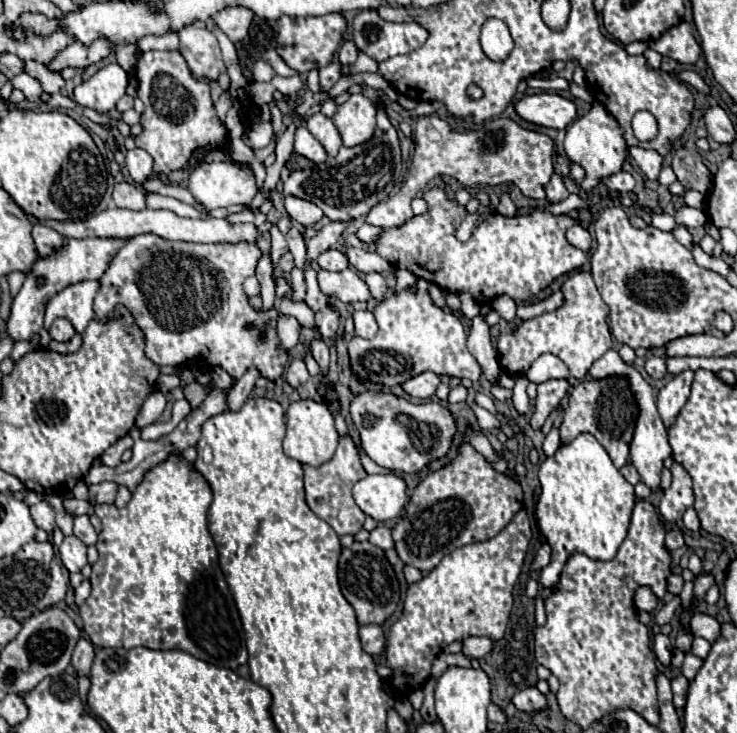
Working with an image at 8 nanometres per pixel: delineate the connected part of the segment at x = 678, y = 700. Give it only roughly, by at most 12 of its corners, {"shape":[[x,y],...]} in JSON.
{"shape":[[674,677],[674,707],[682,709],[688,697],[688,679]]}

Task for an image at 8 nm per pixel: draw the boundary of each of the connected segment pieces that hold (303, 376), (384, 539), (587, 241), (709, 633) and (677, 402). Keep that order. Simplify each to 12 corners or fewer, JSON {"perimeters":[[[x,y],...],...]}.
{"perimeters":[[[302,359],[288,365],[284,377],[292,387],[310,379]],[[384,523],[370,533],[370,541],[384,551],[394,547],[392,531]],[[580,225],[566,231],[576,249],[588,251],[592,245],[590,233]],[[698,613],[698,637],[712,643],[720,623],[714,617]],[[686,369],[658,393],[656,405],[666,427],[684,407],[694,371]]]}

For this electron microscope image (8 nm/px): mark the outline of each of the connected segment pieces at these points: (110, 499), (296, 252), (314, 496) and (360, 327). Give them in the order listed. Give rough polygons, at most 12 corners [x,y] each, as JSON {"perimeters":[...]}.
{"perimeters":[[[116,483],[88,485],[90,503],[114,503]],[[294,221],[286,235],[296,265],[302,267],[304,247],[302,231]],[[352,437],[304,465],[308,505],[340,537],[362,529],[352,487],[364,475]],[[354,311],[354,333],[372,339],[378,331],[370,311]]]}

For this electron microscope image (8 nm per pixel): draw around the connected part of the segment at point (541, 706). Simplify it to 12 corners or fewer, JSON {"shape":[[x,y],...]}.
{"shape":[[536,687],[518,691],[512,703],[518,711],[548,709],[546,697]]}

